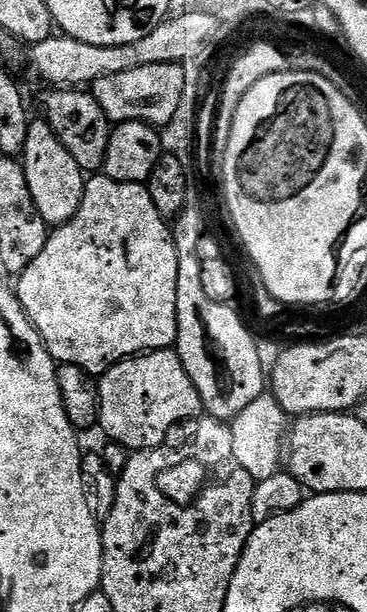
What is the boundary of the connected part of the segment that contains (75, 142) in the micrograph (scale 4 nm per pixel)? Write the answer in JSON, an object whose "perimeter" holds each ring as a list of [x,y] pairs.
{"perimeter":[[[57,87],[45,97],[45,120],[55,131],[59,143],[67,147],[71,159],[79,163],[79,167],[86,174],[97,175],[105,168],[107,159],[107,147],[114,131],[114,126],[109,120],[109,116],[99,107],[99,103],[94,99],[92,92],[81,87]]]}

